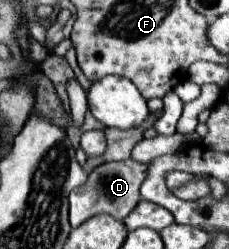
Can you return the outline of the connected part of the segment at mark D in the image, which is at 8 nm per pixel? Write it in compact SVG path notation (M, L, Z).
M132 158L122 160L122 162L106 162L96 166L90 174L88 180L70 192L70 224L72 228L78 228L82 222L96 214L110 214L116 220L124 220L128 212L140 202L140 184L144 182L146 176L146 164L134 162Z

